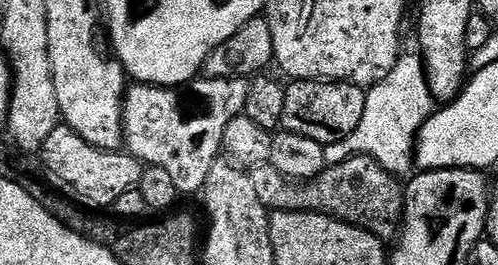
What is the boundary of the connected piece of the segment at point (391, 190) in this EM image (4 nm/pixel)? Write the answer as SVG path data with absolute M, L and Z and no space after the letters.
M352 157L338 165L328 166L310 181L293 181L268 163L252 166L248 174L267 210L279 213L324 213L336 221L346 221L348 225L367 229L385 243L398 236L405 211L405 189L397 182L400 180L375 159Z

